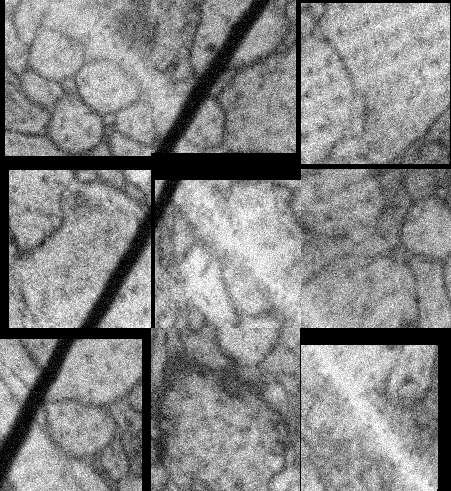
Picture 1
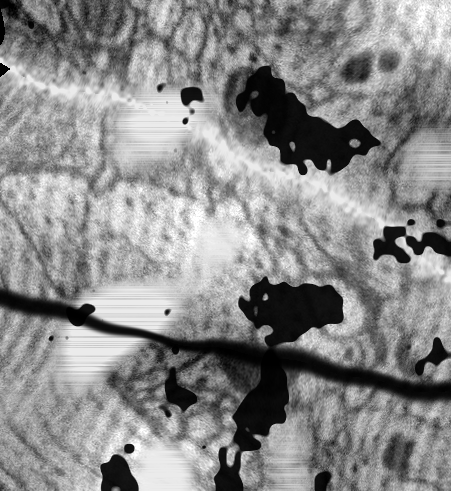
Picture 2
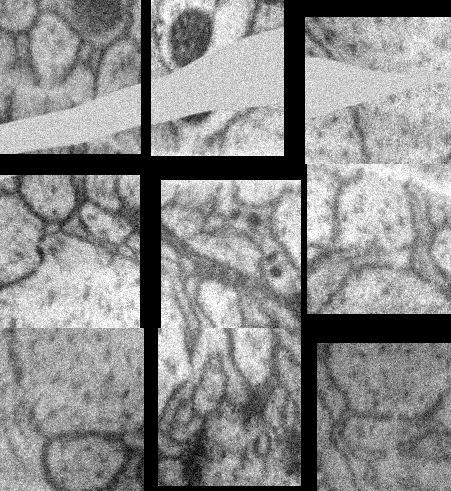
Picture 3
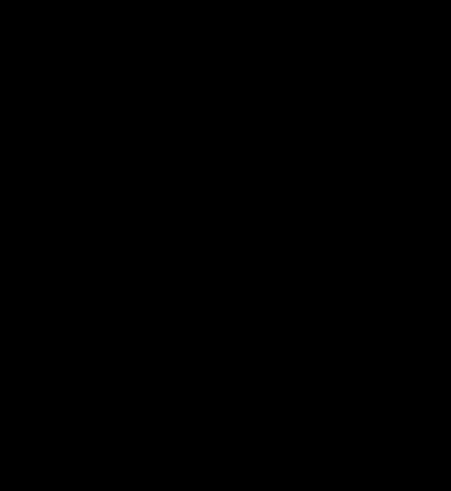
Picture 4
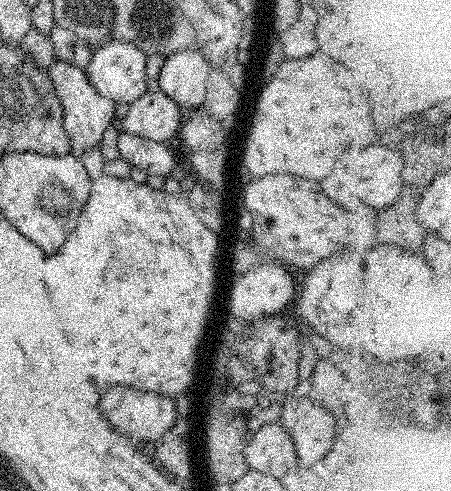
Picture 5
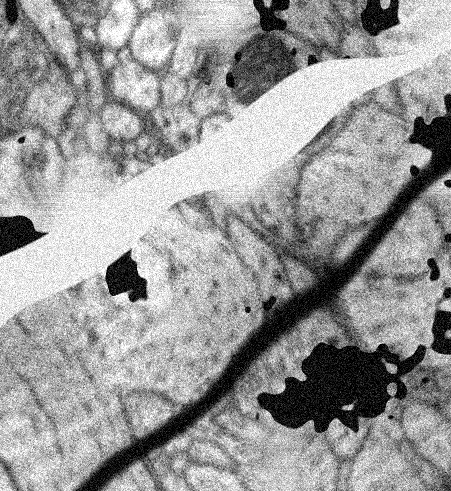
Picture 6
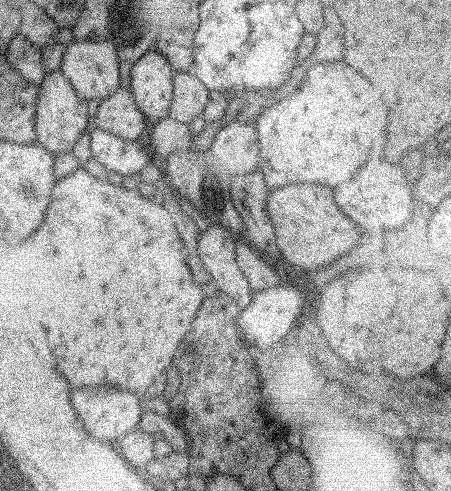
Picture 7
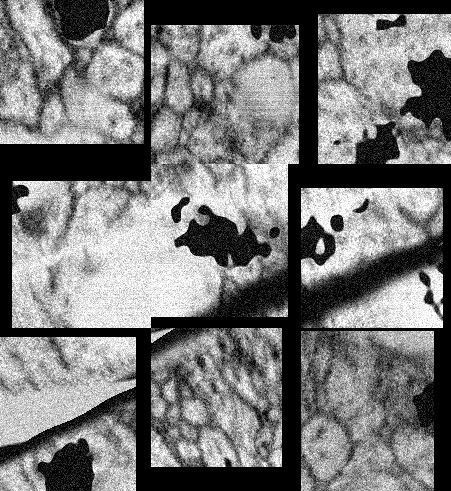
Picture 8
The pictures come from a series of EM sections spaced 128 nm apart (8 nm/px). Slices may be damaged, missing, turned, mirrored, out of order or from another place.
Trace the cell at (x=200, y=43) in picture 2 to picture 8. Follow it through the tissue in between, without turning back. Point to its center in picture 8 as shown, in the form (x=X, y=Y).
(x=178, y=94)

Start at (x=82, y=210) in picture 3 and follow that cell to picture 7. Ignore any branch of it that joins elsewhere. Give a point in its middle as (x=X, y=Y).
(x=123, y=157)

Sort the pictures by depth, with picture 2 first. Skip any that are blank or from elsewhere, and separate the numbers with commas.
2, 6, 8, 5, 7, 1, 3

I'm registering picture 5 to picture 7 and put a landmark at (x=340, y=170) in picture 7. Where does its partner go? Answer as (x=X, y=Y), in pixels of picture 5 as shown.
(x=314, y=158)

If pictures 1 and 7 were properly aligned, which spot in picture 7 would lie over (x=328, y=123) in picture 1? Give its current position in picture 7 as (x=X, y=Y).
(x=351, y=136)

